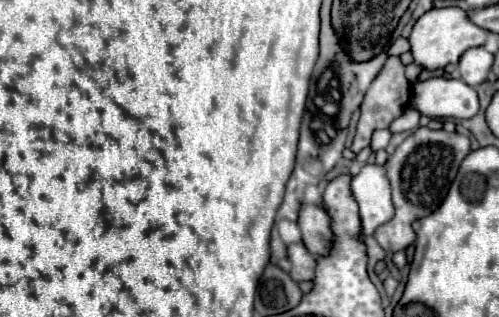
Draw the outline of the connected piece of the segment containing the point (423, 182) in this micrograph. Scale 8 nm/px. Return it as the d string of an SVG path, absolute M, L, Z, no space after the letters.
M420 126L414 134L410 134L396 152L388 158L388 180L392 184L392 204L396 208L394 218L380 226L376 230L376 240L386 252L398 252L410 246L416 238L412 230L412 220L424 218L430 212L434 212L444 196L448 194L448 188L458 172L460 162L470 152L470 140L458 132L446 132L446 130L430 130Z

